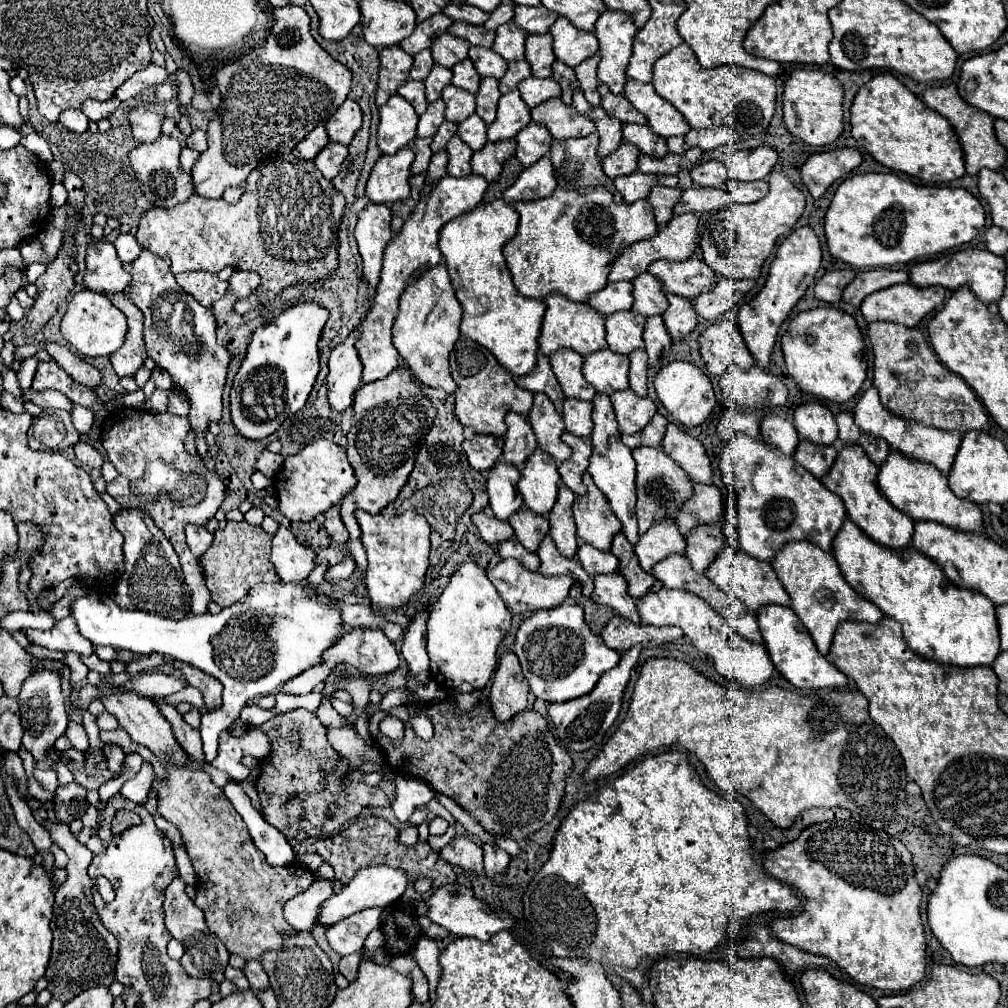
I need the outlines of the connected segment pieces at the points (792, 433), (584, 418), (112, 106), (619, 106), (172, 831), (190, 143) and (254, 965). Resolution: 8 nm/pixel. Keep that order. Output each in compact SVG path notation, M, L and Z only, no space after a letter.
M767 415L761 421L761 435L763 435L763 441L773 443L785 455L793 455L793 451L799 443L799 435L797 435L797 429L793 427L793 423L779 415Z
M565 399L563 423L569 433L579 437L591 435L591 403L583 399Z
M113 97L109 101L95 101L95 99L87 99L83 101L83 107L81 111L91 119L91 121L99 121L99 119L105 119L109 117L117 107L119 107L119 99Z
M599 85L599 95L601 95L601 105L603 105L603 109L611 115L611 117L615 117L615 119L619 119L621 123L629 123L629 121L635 121L635 123L647 123L647 119L645 119L645 115L643 113L639 113L627 99L625 99L625 95L613 95L611 91L609 91L609 87L607 85Z
M155 817L155 823L157 823L157 827L171 839L173 845L179 845L179 841L181 841L181 833L179 833L179 829L177 829L171 821L167 821L165 817Z
M193 129L193 133L191 133L189 139L187 139L187 147L189 147L189 149L195 149L195 151L199 151L199 153L203 153L203 151L207 149L205 131L201 131L201 129Z
M247 959L245 967L243 967L249 983L251 983L251 989L263 989L263 987L269 987L269 979L267 979L267 973L263 969L263 965L259 963L259 959Z

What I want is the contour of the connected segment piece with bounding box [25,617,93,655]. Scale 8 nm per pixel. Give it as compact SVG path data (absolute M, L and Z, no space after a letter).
M65 617L55 623L55 627L47 631L25 631L27 639L35 645L47 647L47 649L57 649L57 651L73 651L77 655L91 655L93 645L89 639L83 639L83 635L77 629L75 619Z

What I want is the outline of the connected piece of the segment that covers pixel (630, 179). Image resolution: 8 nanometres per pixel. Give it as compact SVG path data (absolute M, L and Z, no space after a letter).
M631 173L631 175L623 175L615 179L615 187L619 189L619 193L623 195L623 199L627 203L637 201L637 199L645 199L651 191L651 187L655 185L665 185L665 187L677 187L677 177L665 177L665 175L647 175L647 173Z

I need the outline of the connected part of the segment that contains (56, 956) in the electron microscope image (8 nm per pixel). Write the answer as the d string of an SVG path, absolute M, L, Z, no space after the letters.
M45 823L47 831L51 833L53 843L57 843L67 855L67 881L57 887L55 891L55 903L53 903L53 951L47 965L47 989L51 991L53 999L59 999L61 1003L67 1003L75 995L79 995L85 989L105 985L109 987L115 981L115 965L117 965L117 939L103 927L97 909L93 907L91 899L91 887L93 881L87 875L87 867L91 863L93 853L81 845L73 833L69 831L69 825L65 823Z

